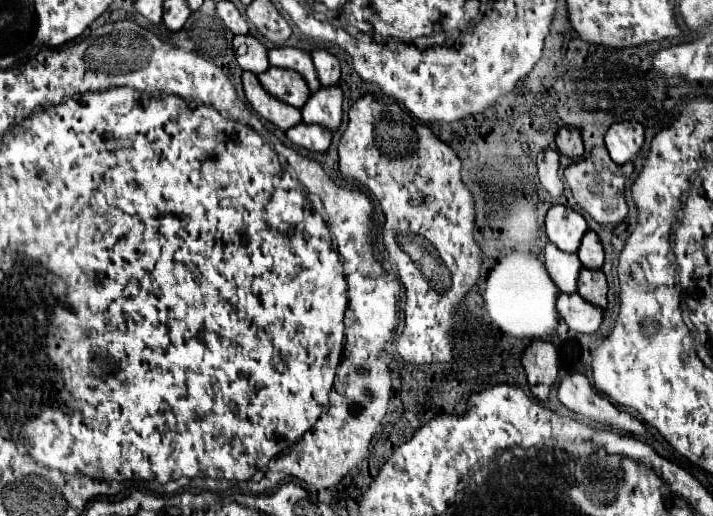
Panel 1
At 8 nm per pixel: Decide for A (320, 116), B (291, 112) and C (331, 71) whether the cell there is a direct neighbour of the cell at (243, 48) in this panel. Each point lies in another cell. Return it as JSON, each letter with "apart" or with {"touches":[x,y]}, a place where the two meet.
{"A":"apart","B":{"touches":[250,71]},"C":"apart"}

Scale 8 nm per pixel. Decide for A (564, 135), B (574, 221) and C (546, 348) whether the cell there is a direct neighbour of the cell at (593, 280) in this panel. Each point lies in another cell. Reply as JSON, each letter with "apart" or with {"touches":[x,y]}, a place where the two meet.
{"A":"apart","B":"apart","C":"apart"}

